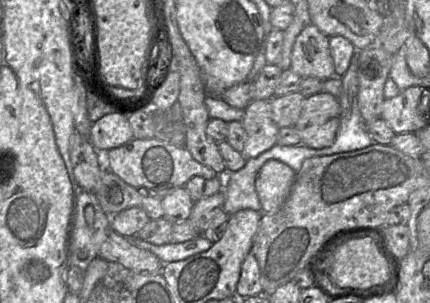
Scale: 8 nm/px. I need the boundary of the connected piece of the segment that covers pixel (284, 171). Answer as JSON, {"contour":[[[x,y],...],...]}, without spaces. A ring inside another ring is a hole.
{"contour":[[[276,159],[268,160],[261,167],[255,186],[262,213],[274,214],[281,209],[290,195],[296,174],[290,166]]]}

